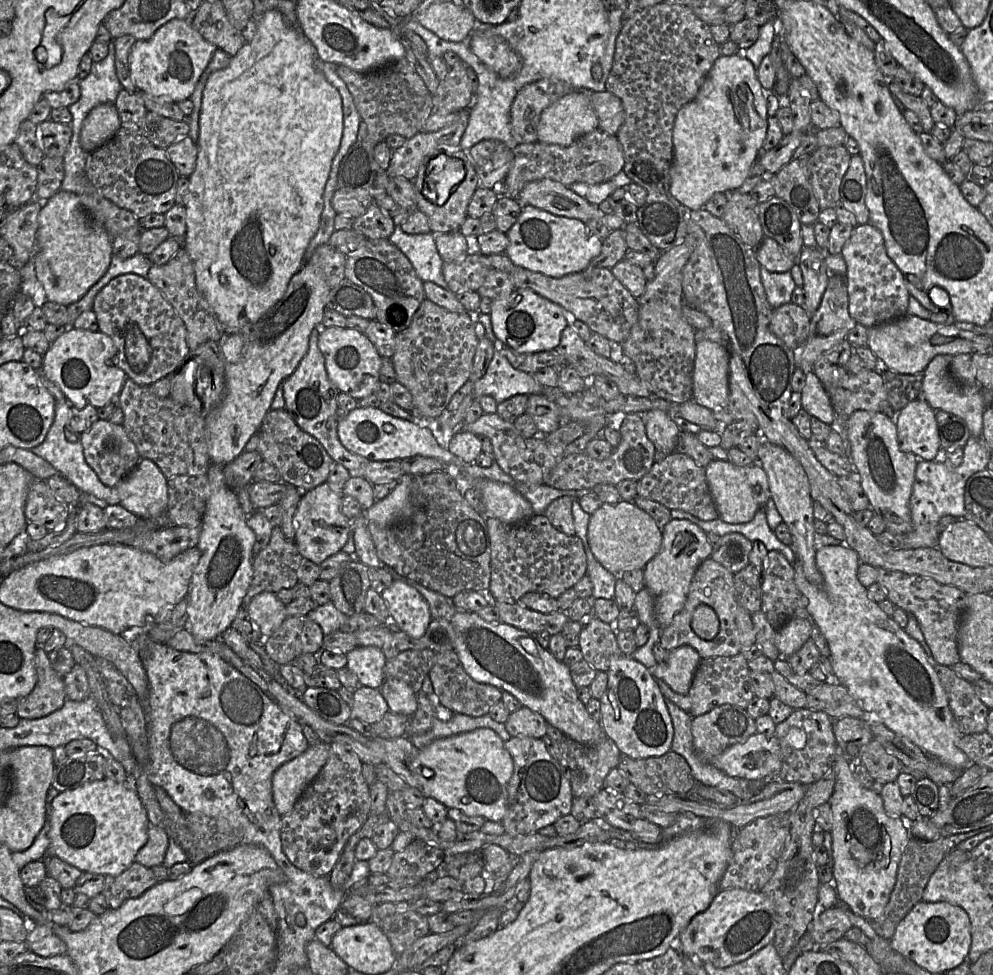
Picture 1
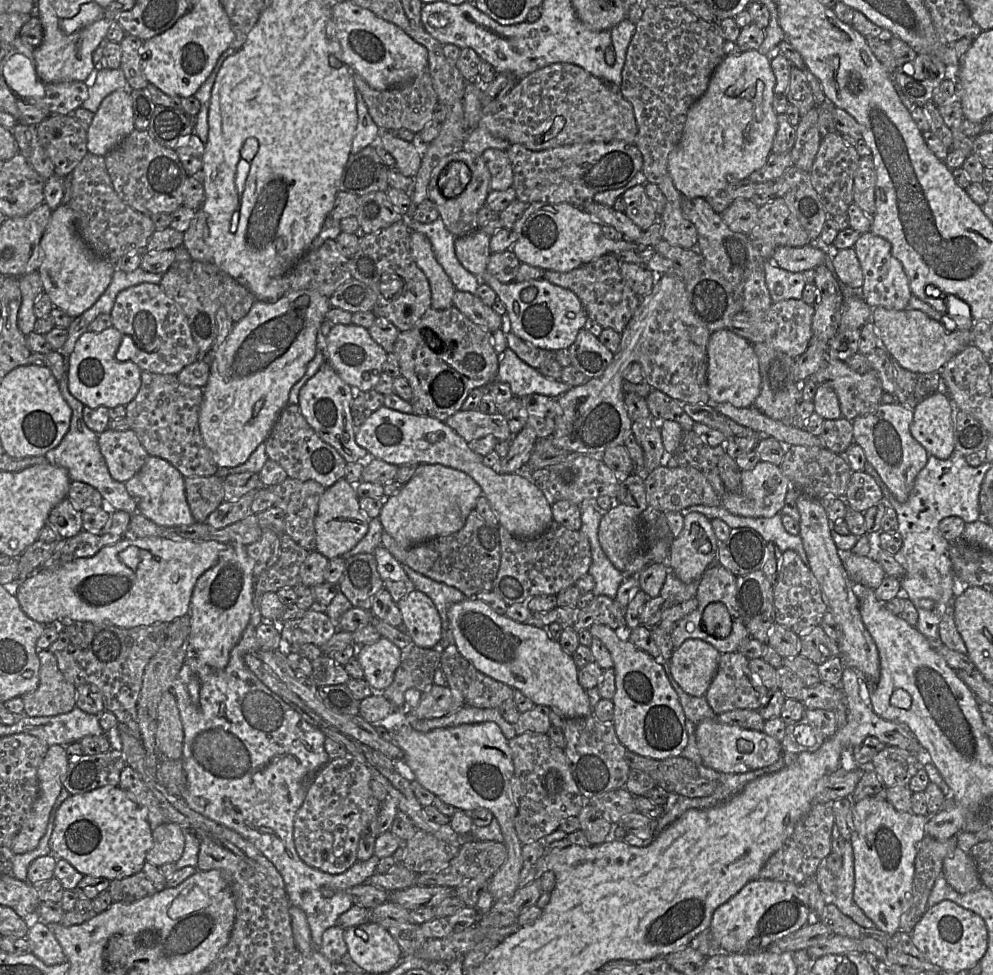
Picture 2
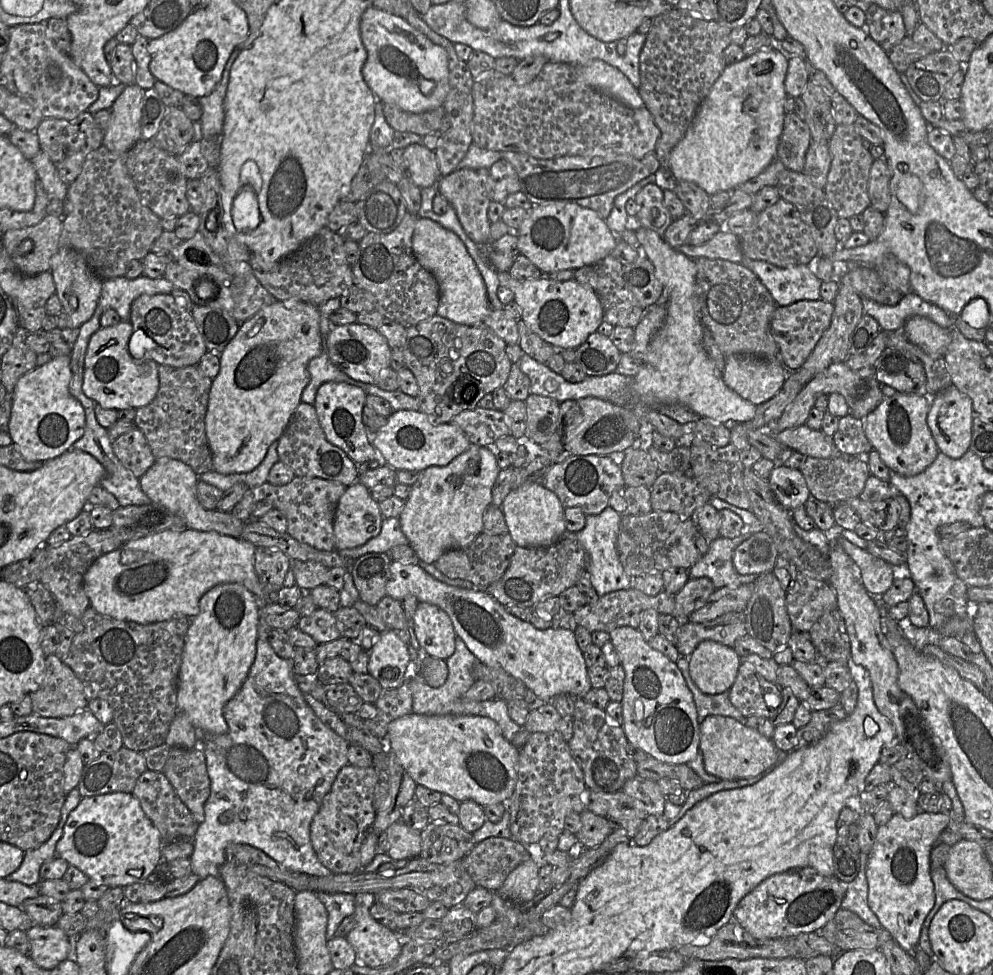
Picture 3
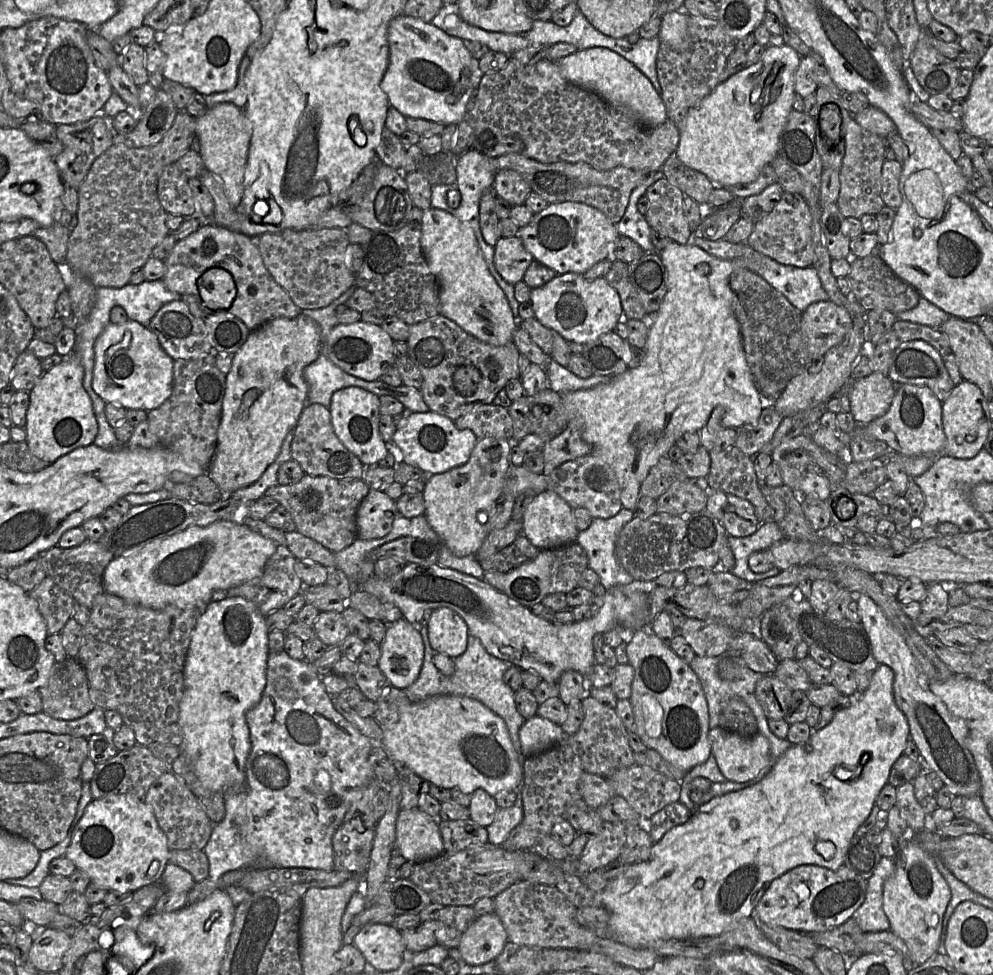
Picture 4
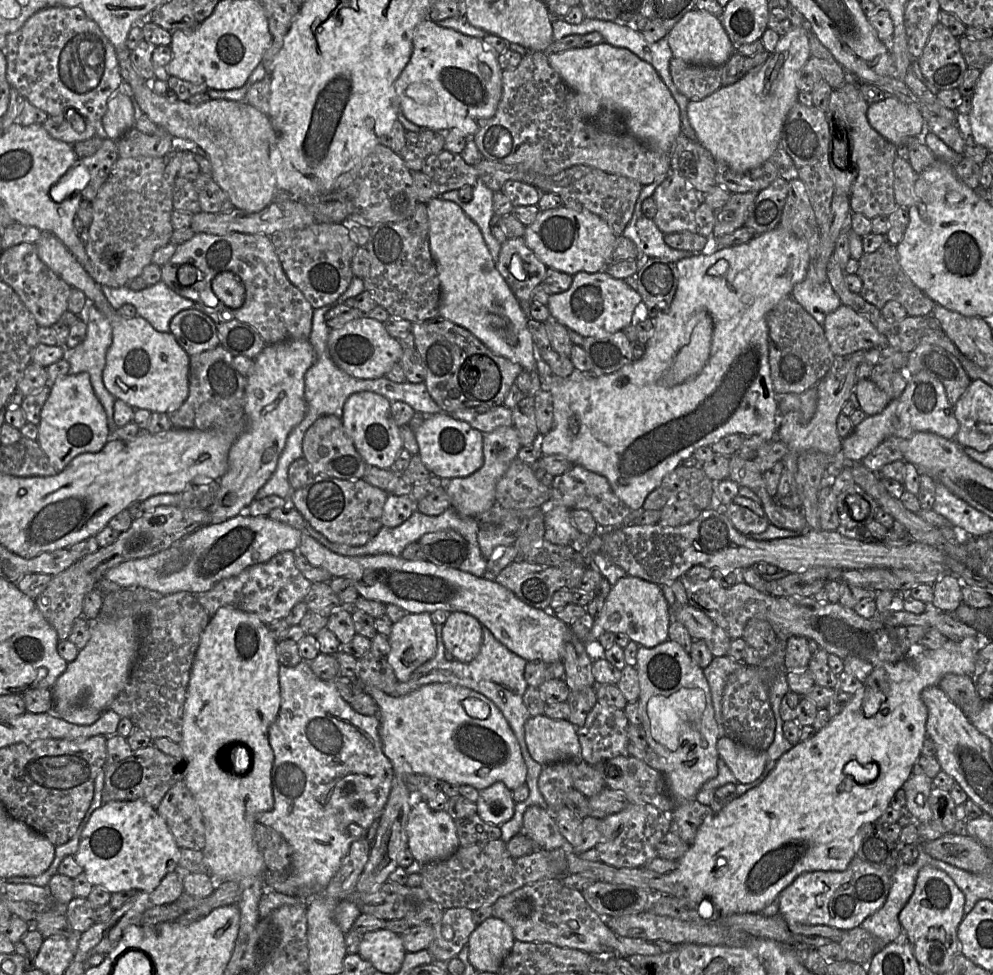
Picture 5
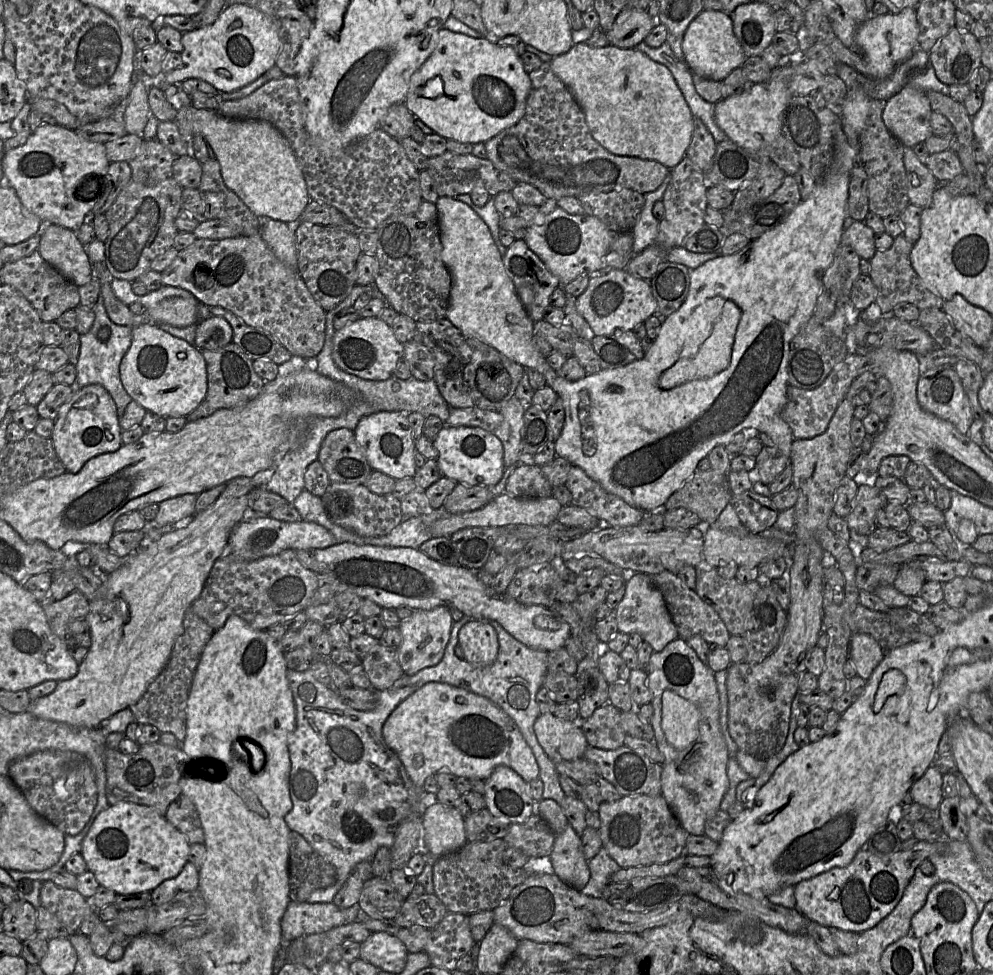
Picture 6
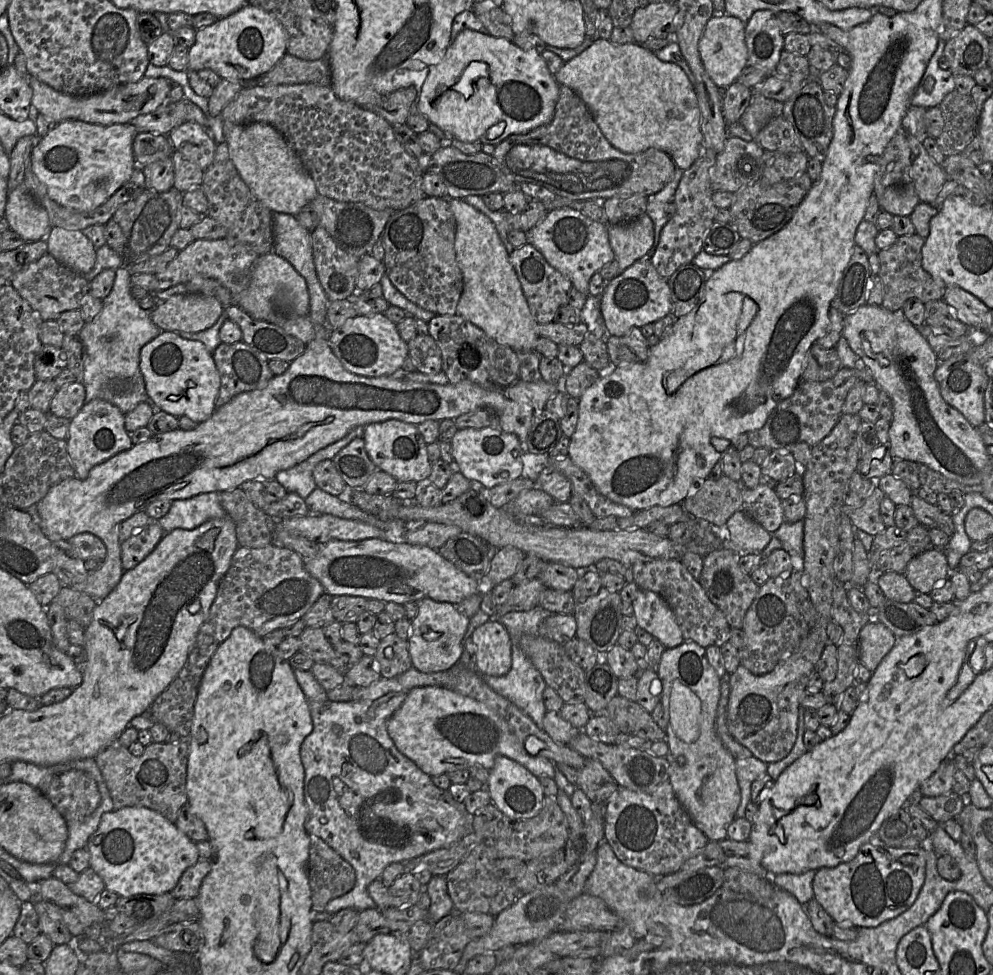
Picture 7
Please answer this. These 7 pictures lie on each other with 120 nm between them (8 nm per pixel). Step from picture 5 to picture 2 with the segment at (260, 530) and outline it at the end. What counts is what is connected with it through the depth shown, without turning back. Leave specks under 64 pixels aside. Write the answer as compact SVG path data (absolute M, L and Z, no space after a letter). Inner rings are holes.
M124 538L91 557L57 569L40 569L19 584L15 596L24 613L44 625L72 619L129 629L172 622L188 615L197 579L227 547L214 540Z

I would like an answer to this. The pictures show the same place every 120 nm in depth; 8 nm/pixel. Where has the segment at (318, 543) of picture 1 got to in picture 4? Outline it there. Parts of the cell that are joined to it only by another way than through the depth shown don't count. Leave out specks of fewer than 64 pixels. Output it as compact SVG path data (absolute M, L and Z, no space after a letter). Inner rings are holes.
M372 490L360 503L356 512L357 538L373 540L386 536L399 515L395 500L383 491Z

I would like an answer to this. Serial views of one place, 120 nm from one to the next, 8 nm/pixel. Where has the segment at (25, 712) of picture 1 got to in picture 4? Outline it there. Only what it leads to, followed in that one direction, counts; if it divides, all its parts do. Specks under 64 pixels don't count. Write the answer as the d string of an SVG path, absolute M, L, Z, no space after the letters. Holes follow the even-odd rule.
M75 658L56 662L47 685L39 692L42 712L55 719L75 720L96 707L90 697L85 670Z

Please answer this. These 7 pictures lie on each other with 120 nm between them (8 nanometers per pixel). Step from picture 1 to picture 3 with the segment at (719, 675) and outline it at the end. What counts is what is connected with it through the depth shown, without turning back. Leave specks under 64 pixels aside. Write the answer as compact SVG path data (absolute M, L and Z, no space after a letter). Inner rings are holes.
M741 662L728 696L732 705L745 717L758 716L771 720L779 712L782 689L763 678L752 666Z

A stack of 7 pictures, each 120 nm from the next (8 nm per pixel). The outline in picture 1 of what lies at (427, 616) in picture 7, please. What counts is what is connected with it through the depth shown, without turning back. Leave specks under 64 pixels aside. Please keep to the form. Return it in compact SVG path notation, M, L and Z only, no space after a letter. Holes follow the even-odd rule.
M356 647L346 653L346 658L346 668L357 677L360 686L380 689L385 680L384 667L387 662L380 648Z

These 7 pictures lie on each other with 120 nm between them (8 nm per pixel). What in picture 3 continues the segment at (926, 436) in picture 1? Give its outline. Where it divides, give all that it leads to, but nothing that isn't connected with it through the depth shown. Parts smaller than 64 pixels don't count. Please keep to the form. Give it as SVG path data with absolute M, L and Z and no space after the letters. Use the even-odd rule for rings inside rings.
M956 387L932 397L926 421L940 453L958 459L969 451L974 416L971 399Z

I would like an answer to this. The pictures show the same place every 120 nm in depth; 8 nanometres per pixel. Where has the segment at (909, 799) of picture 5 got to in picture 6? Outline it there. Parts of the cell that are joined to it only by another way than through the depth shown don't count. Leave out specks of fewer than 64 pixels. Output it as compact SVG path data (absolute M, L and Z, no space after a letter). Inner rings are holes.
M931 765L910 787L913 802L936 811L943 800L943 774Z

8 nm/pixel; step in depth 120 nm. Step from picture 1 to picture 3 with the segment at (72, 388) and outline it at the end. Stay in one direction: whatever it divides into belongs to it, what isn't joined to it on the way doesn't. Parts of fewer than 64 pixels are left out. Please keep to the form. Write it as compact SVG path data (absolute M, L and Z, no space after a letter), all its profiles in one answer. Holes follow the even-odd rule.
M120 321L118 324L100 328L89 340L84 361L82 390L84 394L95 403L104 408L122 410L137 409L150 404L159 389L159 364L153 360L133 358L128 351L128 342L134 332L129 321Z

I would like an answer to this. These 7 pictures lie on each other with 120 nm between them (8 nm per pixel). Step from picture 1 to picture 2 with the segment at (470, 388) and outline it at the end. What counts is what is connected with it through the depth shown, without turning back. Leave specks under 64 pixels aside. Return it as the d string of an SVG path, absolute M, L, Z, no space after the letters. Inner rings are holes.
M510 348L499 355L496 381L507 383L514 397L523 398L531 394L540 394L559 398L572 388L560 379L543 376L539 370L522 361Z

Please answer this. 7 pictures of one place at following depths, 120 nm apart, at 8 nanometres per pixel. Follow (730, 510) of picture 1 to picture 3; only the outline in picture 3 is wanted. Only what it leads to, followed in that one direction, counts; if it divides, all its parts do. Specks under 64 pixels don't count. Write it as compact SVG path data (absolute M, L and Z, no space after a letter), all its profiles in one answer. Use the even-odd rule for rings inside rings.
M777 465L767 482L777 502L789 511L803 507L811 496L805 478L798 469Z

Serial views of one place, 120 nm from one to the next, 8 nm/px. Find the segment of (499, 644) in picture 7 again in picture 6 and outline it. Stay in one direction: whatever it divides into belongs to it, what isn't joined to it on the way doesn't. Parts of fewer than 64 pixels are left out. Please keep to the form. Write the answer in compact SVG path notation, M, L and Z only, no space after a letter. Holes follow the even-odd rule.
M472 619L464 624L458 633L458 645L464 653L464 660L476 667L491 665L497 658L499 641L495 629L488 621Z

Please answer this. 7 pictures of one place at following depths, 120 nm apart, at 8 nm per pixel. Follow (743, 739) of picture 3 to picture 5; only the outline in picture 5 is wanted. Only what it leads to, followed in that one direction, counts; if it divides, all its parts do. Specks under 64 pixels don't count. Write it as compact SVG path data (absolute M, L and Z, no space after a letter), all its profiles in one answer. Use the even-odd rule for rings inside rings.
M722 736L718 739L717 750L719 757L725 761L741 784L756 781L765 770L767 751L753 750L729 736Z

